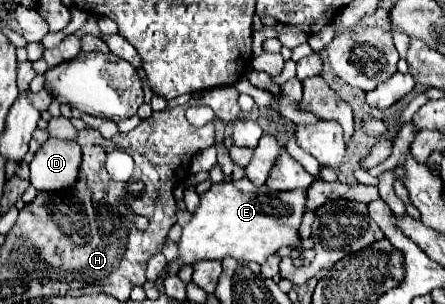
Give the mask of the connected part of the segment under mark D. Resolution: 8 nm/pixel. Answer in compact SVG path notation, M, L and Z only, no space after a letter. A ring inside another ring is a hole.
M48 138L30 162L30 184L36 190L62 190L76 182L82 162L78 142Z

